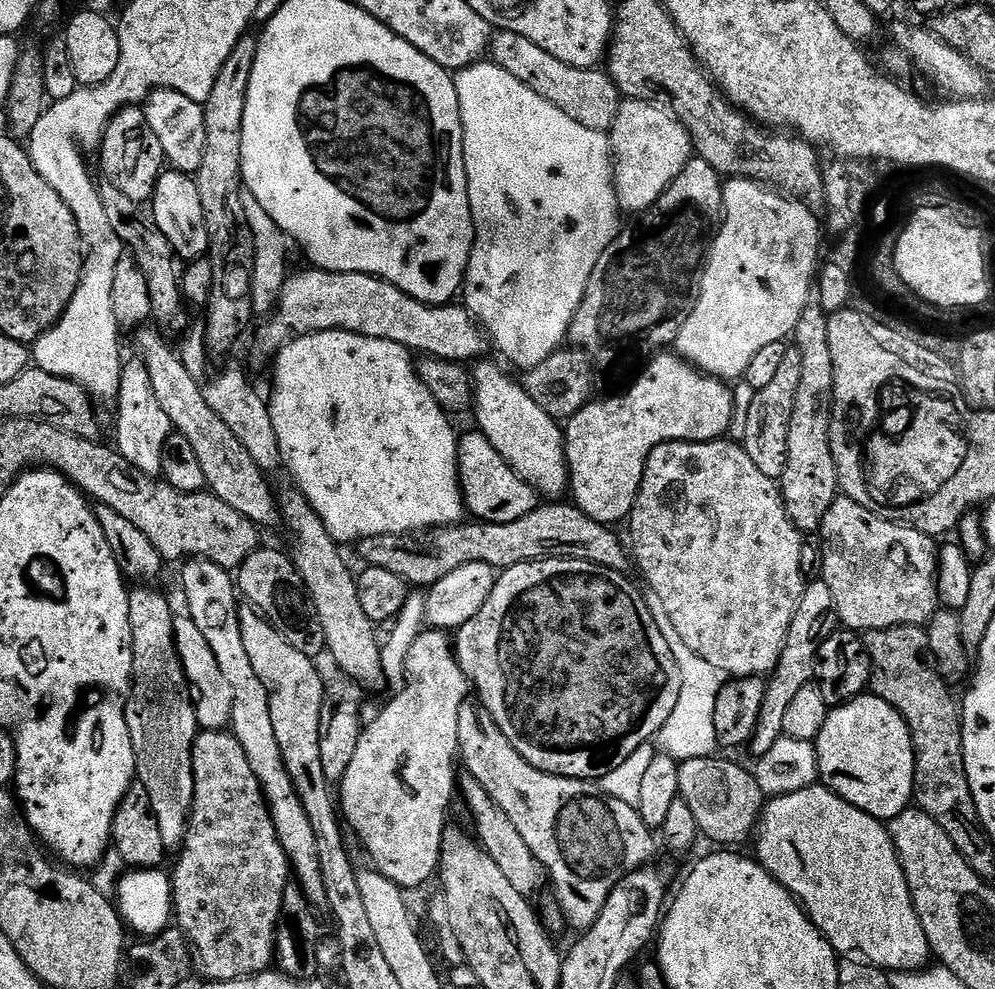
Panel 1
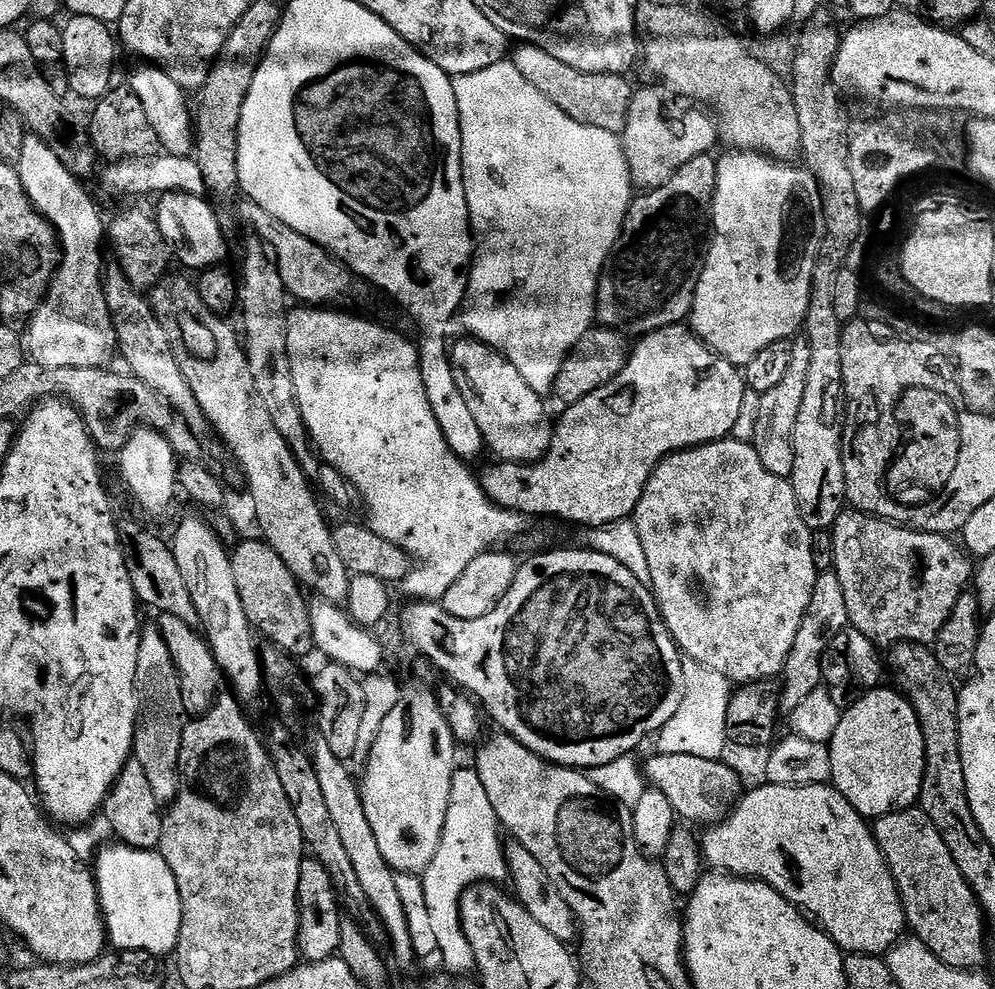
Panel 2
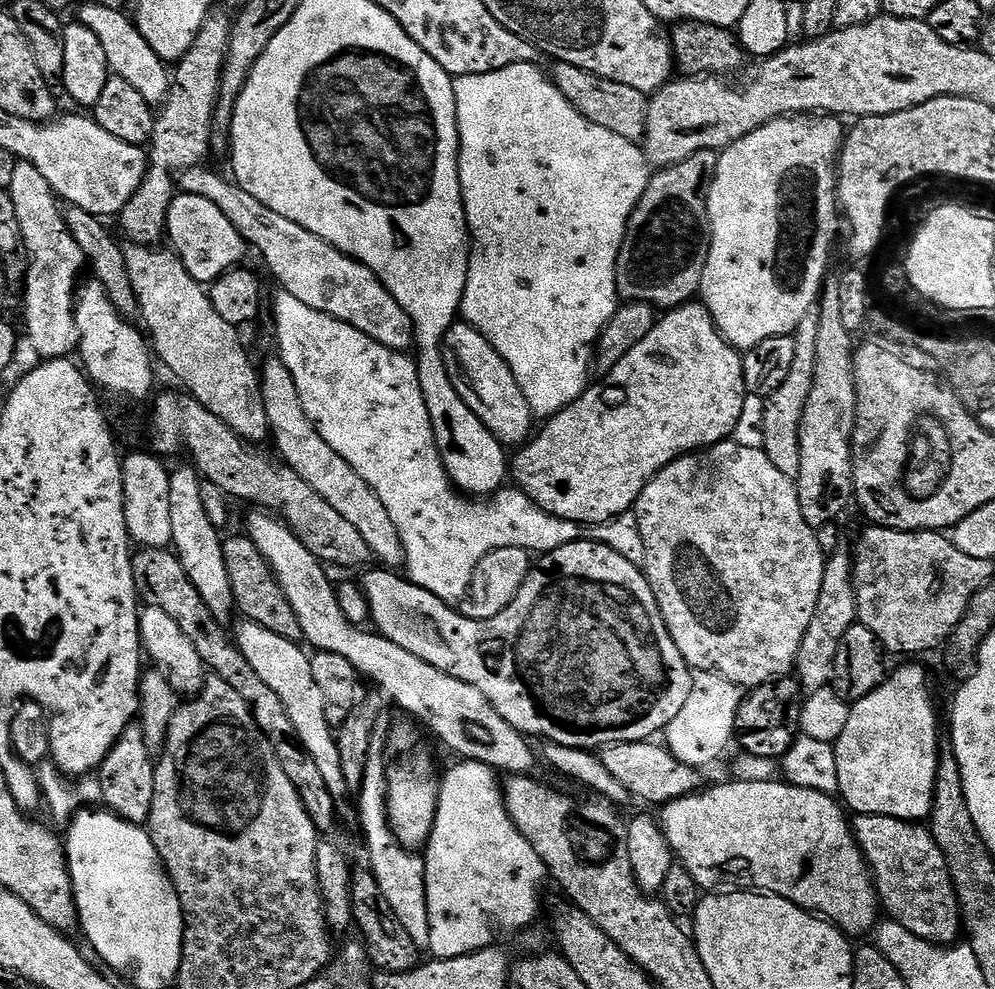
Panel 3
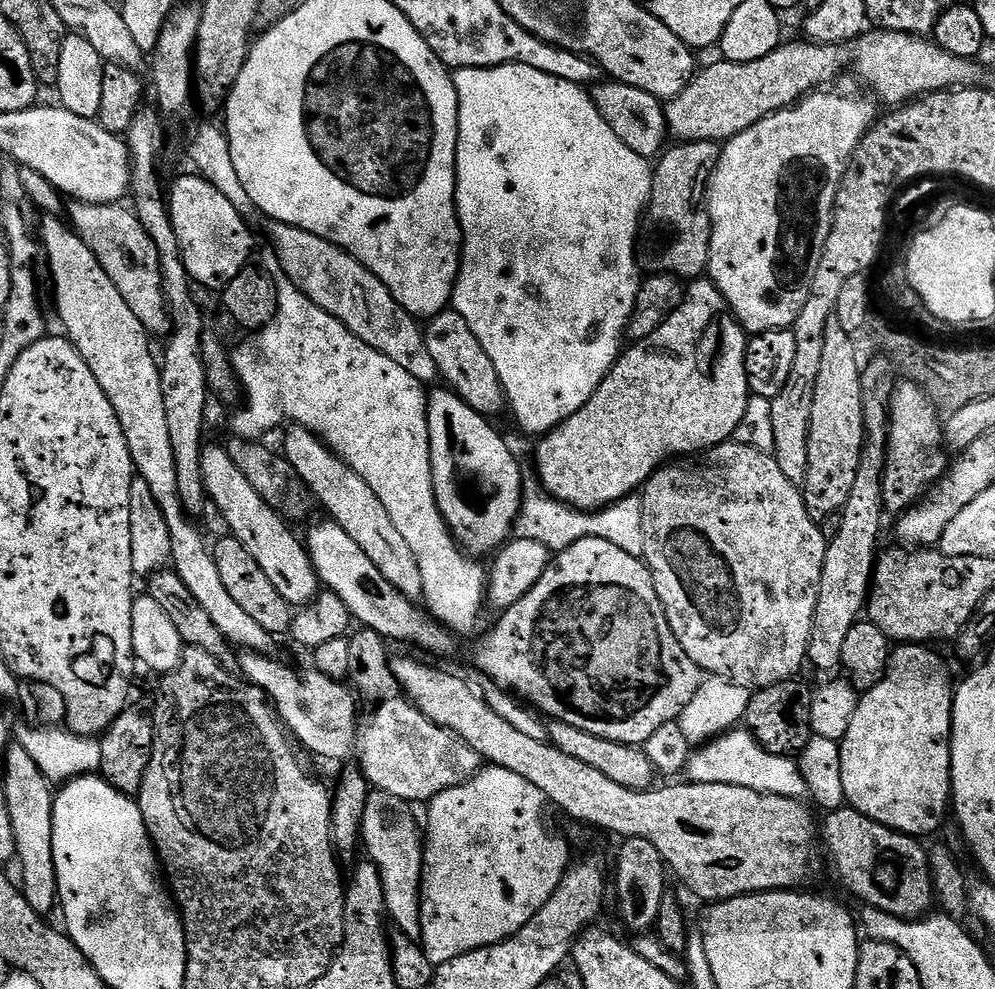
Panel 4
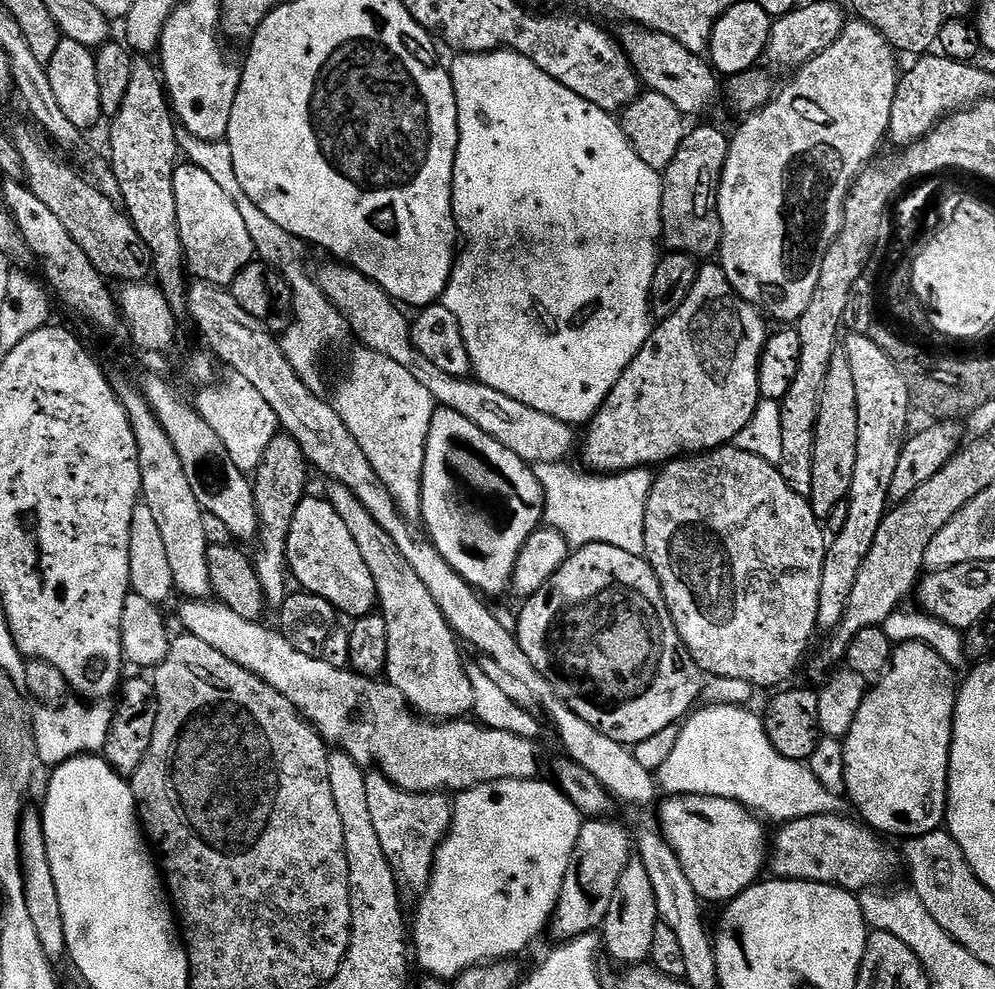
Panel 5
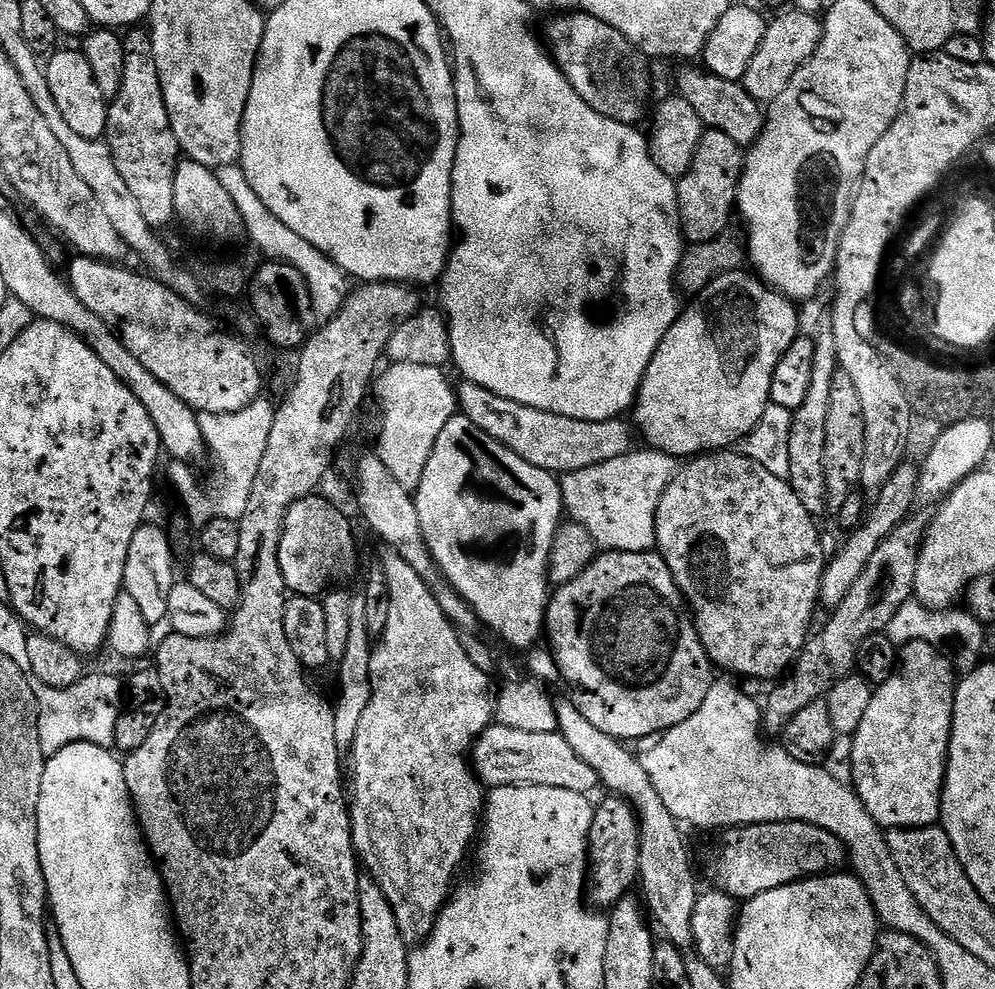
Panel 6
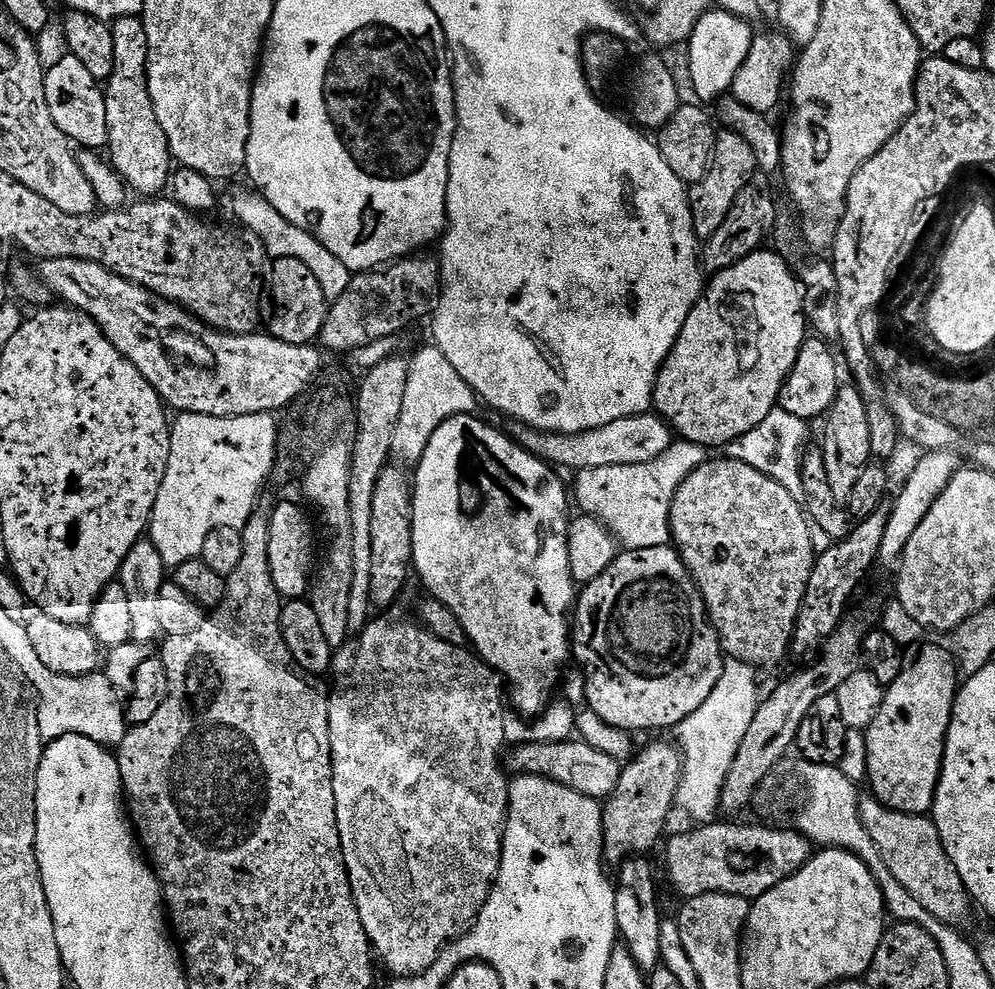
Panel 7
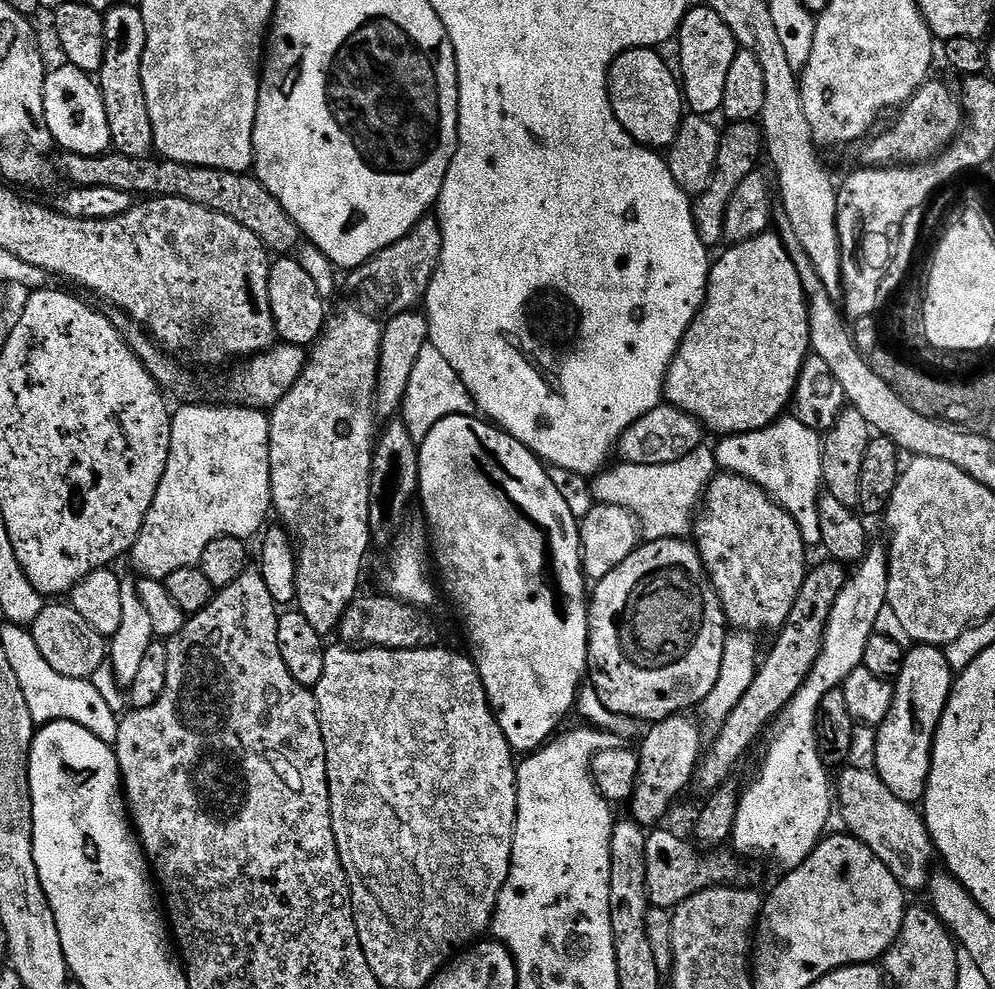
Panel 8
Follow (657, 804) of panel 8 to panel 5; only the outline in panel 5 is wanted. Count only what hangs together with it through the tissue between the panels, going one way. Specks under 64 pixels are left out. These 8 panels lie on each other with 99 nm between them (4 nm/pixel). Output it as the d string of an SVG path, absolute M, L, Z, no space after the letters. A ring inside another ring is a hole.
M588 818L580 825L578 842L562 886L556 913L550 921L550 932L560 942L571 942L579 936L587 936L603 929L606 914L610 914L616 902L616 891L622 870L634 852L634 840L612 818Z

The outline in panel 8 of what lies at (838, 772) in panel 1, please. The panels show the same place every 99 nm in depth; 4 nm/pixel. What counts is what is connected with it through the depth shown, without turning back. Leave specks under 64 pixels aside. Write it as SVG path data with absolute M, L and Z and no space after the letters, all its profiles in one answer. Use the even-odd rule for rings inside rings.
M922 644L905 655L904 665L894 687L896 697L890 706L890 714L876 728L875 771L886 782L886 790L894 798L916 806L924 799L928 785L932 747L942 714L952 693L954 673L947 655L939 647Z

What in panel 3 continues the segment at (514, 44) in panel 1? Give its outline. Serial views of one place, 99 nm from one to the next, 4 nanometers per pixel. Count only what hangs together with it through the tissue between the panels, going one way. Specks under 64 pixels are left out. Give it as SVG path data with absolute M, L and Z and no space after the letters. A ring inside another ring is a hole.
M561 60L551 65L550 79L558 91L564 95L566 102L578 110L594 126L602 126L610 130L610 134L618 134L618 138L643 141L648 117L649 97L645 93L634 90L634 86L622 86L622 82L610 82L606 78L598 78L598 74L590 74L590 70L582 70L578 66L570 66Z

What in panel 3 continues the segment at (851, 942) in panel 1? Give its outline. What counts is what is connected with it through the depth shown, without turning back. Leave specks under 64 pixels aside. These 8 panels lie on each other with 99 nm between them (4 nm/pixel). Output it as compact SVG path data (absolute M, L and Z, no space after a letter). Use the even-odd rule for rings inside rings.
M780 778L763 780L762 782L746 782L745 780L733 779L731 783L720 784L717 788L706 789L707 787L705 787L703 790L691 792L688 795L678 797L676 800L669 801L659 809L658 823L660 829L664 831L666 842L672 848L672 855L678 861L678 864L684 867L690 876L694 878L698 888L708 894L719 893L721 889L727 886L732 890L759 890L765 894L781 896L790 902L794 902L798 907L805 908L807 912L828 920L831 924L835 924L849 938L864 936L867 932L869 935L878 923L882 905L879 896L876 894L876 886L868 861L864 858L864 851L856 843L856 835L852 832L849 817L844 817L845 809L839 803L836 805L837 801L833 797L822 794L818 790L799 788Z

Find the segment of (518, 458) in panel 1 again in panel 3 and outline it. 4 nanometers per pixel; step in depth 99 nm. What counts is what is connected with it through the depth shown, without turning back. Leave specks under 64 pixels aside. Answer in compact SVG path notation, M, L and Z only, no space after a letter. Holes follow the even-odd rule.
M457 322L444 335L444 365L450 374L450 382L454 382L454 390L458 390L462 402L474 410L476 417L494 434L494 438L505 446L520 446L533 435L534 417L530 410L530 402L526 402L526 394L522 394L522 386L514 378L510 366L490 346L486 338L477 328L467 322Z

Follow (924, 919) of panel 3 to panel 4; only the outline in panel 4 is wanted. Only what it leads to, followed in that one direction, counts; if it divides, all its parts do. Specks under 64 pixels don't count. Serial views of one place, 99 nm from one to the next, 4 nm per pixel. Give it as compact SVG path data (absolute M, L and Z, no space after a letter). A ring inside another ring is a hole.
M847 806L827 813L822 820L822 848L832 855L840 880L870 908L903 920L918 920L933 911L934 885L930 856L919 839L895 832Z

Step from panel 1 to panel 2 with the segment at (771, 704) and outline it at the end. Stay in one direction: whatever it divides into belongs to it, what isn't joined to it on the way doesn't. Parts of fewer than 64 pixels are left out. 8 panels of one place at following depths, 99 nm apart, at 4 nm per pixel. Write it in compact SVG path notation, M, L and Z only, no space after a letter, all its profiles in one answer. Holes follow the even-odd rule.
M821 571L814 582L814 594L810 594L810 606L806 606L806 614L802 618L802 626L798 626L798 638L794 638L794 646L790 646L790 654L786 658L786 666L782 673L782 687L780 688L780 715L787 718L803 700L814 694L816 688L821 687L824 675L822 674L822 658L830 646L830 642L839 632L849 627L846 614L846 598L842 595L841 583L838 582L835 572Z

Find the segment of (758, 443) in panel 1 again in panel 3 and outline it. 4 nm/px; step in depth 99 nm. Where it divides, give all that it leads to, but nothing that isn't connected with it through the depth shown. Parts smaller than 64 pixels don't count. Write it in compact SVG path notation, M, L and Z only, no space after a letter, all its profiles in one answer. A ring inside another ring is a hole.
M808 312L802 322L798 322L794 338L794 362L790 374L782 381L782 386L774 390L764 401L766 418L762 422L764 452L774 462L782 474L795 478L802 466L802 446L800 445L800 423L806 410L806 398L810 398L810 389L814 386L814 366L816 365L816 344L818 342L818 314Z

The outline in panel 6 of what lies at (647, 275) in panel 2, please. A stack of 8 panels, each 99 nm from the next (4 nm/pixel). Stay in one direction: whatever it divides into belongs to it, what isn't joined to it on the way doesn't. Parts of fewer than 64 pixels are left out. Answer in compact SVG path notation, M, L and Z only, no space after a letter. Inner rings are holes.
M705 131L698 142L698 150L694 154L690 170L679 177L676 185L676 210L680 217L680 230L689 245L716 240L718 234L730 227L731 220L728 219L732 212L734 216L736 191L740 185L740 176L744 173L744 158L742 145L734 142L730 134Z

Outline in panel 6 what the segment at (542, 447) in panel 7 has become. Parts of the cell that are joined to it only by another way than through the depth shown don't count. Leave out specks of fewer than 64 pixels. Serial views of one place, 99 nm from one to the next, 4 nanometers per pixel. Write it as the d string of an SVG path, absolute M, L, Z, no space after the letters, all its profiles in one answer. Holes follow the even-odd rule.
M467 382L461 383L461 385L456 388L456 398L462 415L470 418L470 422L474 422L474 426L478 426L478 430L482 430L482 434L490 434L490 438L494 438L494 442L514 450L514 454L518 454L518 458L526 458L526 462L530 462L530 466L538 466L553 474L567 474L586 470L590 466L598 466L602 462L610 462L610 458L622 458L627 452L633 451L634 428L627 419L586 422L578 418L566 418L546 410L534 410L534 406L522 406L522 402L510 402L510 398L498 398L498 394L486 390L486 386Z

